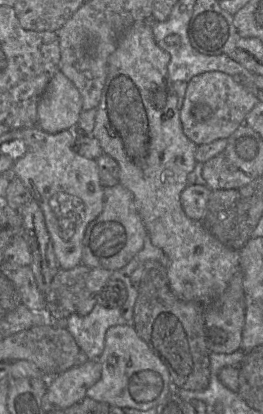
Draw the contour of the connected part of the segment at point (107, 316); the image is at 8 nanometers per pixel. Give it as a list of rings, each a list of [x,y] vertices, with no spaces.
[[[97,303],[86,316],[76,312],[66,318],[66,328],[88,360],[98,360],[105,346],[108,328],[123,323],[120,307],[106,308]]]

